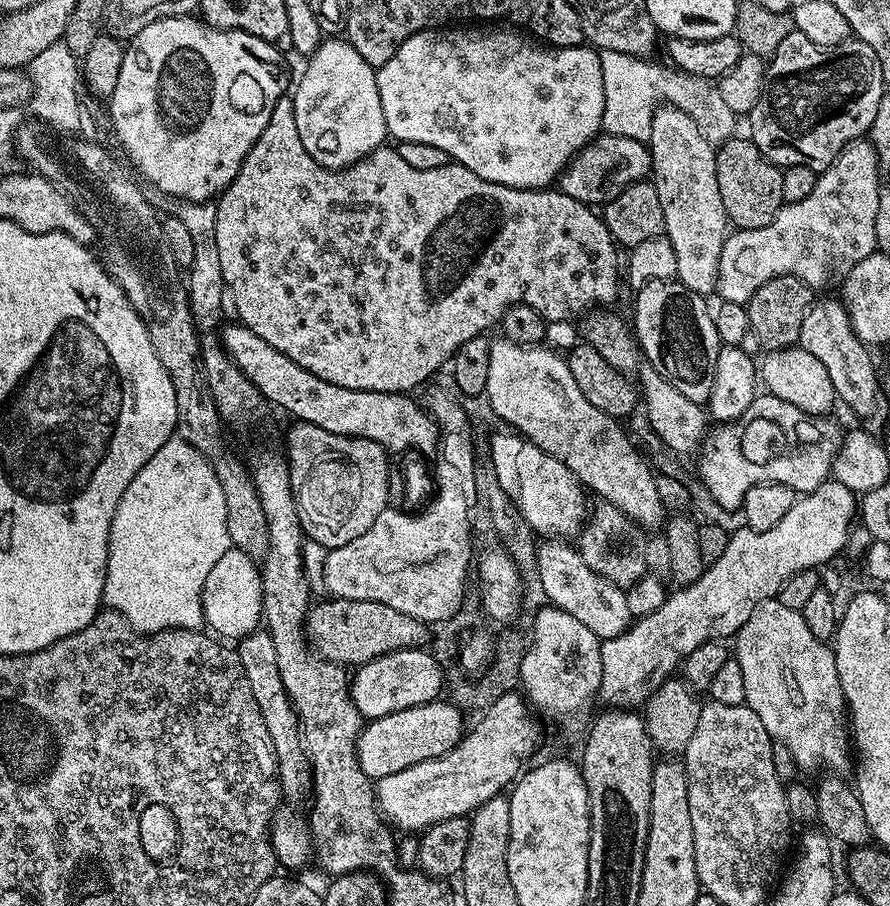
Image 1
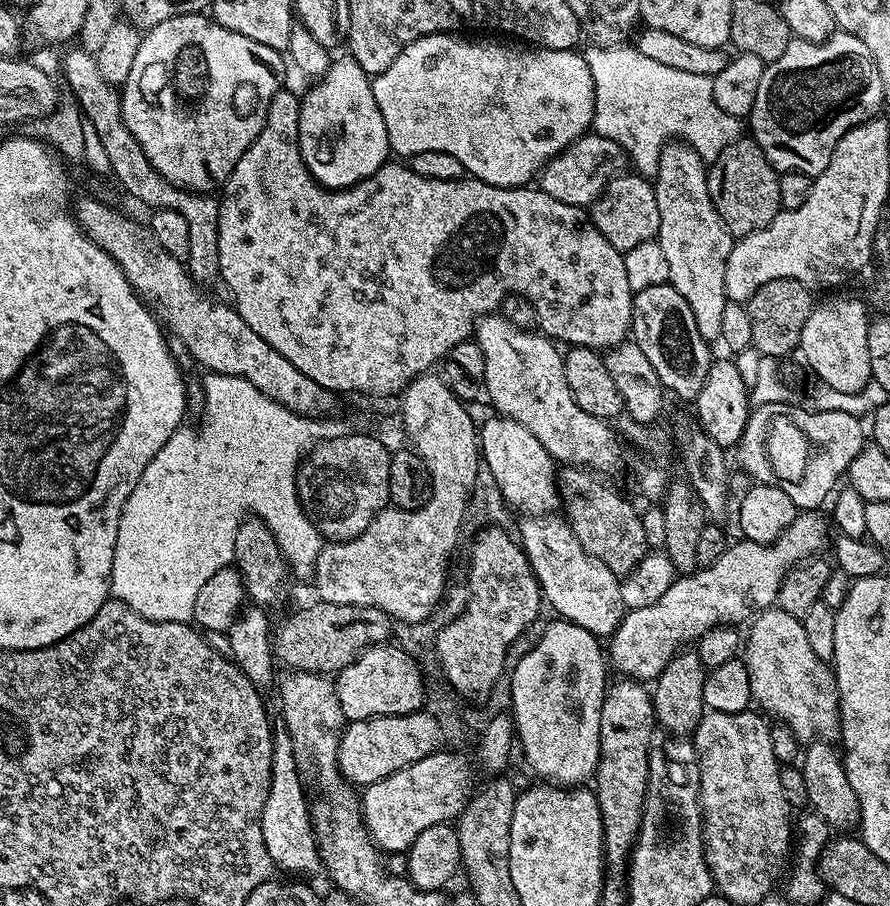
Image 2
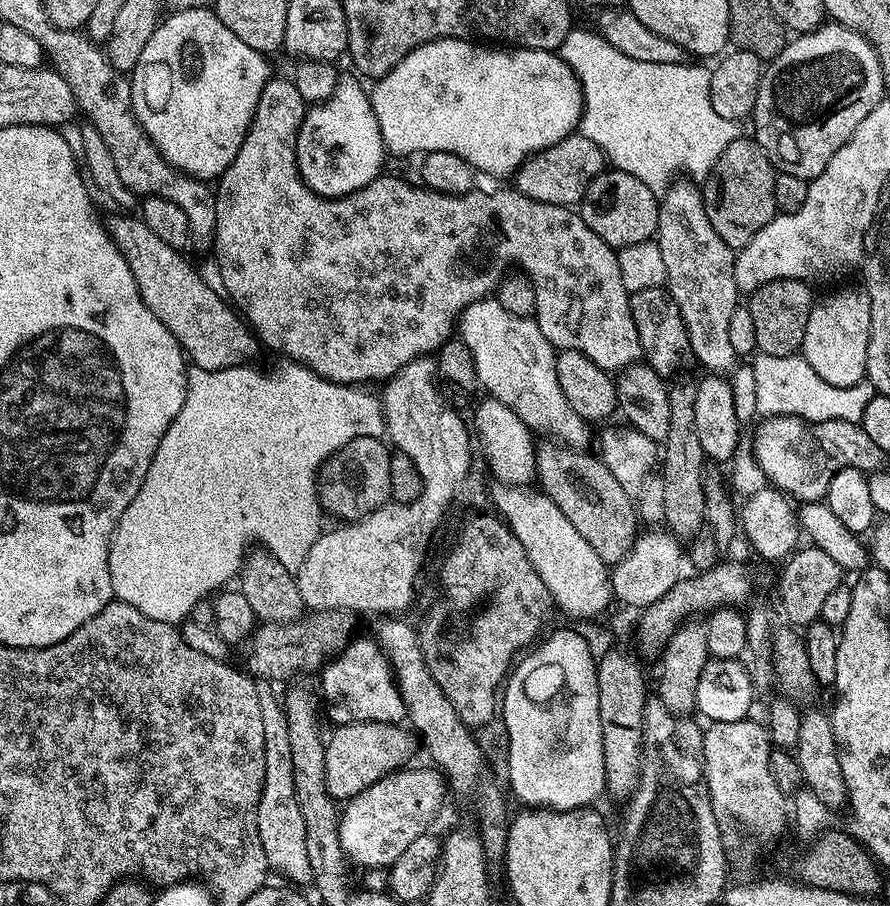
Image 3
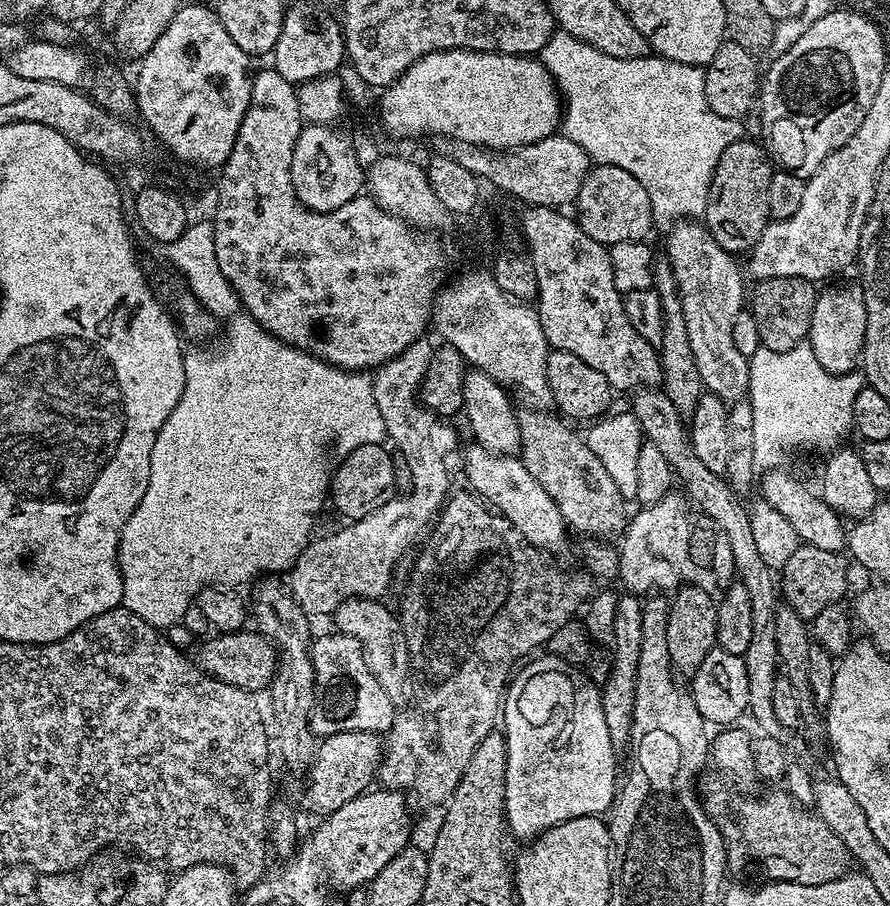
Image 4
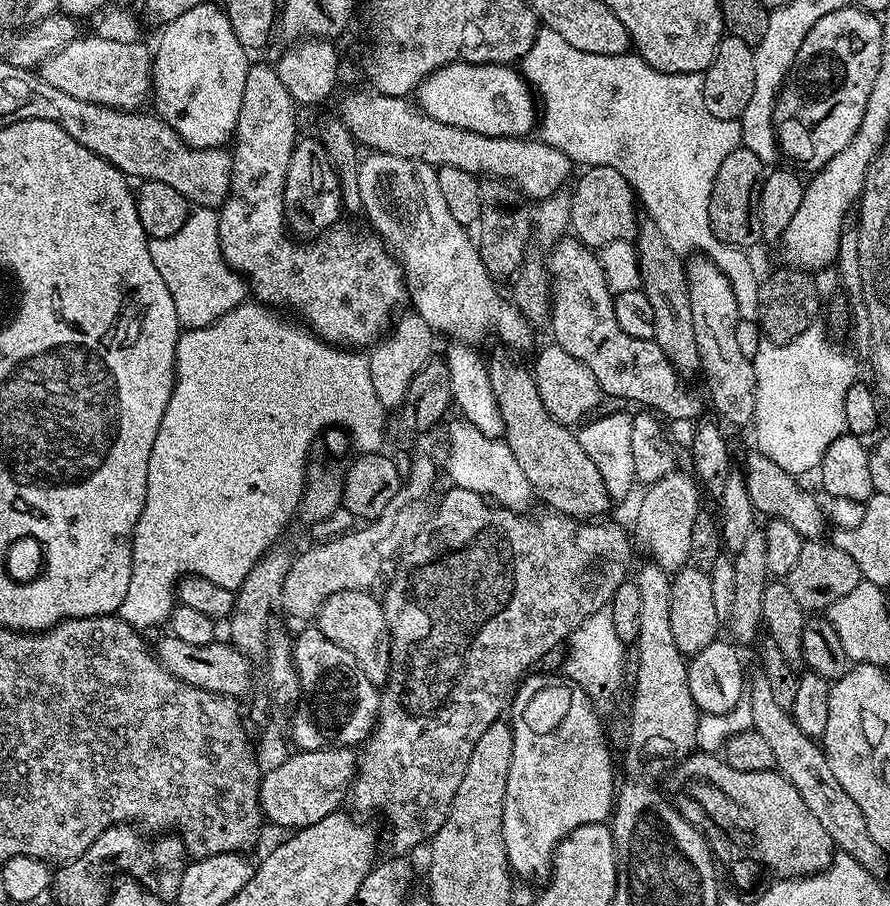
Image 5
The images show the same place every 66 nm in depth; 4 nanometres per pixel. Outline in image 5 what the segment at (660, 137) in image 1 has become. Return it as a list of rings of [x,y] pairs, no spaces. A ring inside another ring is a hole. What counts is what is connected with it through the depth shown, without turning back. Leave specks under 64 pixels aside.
[[[692,258],[686,264],[690,290],[691,317],[694,318],[695,341],[700,355],[700,369],[708,383],[707,399],[716,407],[715,415],[732,424],[753,423],[755,414],[755,376],[752,361],[738,350],[736,327],[741,320],[738,302],[730,282],[707,258]]]

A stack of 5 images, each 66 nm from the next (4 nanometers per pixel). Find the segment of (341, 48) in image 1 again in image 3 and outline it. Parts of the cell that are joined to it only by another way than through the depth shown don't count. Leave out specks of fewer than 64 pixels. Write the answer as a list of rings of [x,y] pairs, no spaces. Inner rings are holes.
[[[352,76],[337,79],[334,94],[321,104],[311,105],[298,124],[296,167],[305,186],[319,196],[348,196],[382,172],[380,163],[386,157],[382,130],[378,130],[369,93]]]

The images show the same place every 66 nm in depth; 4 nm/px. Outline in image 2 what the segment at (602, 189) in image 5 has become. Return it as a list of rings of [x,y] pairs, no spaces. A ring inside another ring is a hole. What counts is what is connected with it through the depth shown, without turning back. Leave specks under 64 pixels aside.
[[[617,174],[609,180],[599,198],[590,205],[590,215],[594,226],[622,253],[634,250],[634,246],[647,240],[655,240],[658,234],[658,198],[651,179],[639,174],[624,176]]]

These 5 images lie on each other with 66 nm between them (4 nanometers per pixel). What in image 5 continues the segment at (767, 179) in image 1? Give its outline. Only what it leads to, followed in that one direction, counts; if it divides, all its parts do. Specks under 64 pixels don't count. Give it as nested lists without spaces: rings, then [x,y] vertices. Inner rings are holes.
[[[736,148],[722,166],[718,166],[718,174],[714,178],[714,190],[710,190],[710,226],[712,232],[723,244],[732,244],[735,248],[751,249],[751,244],[761,243],[764,235],[762,218],[760,217],[760,191],[764,185],[766,164],[749,148]]]

